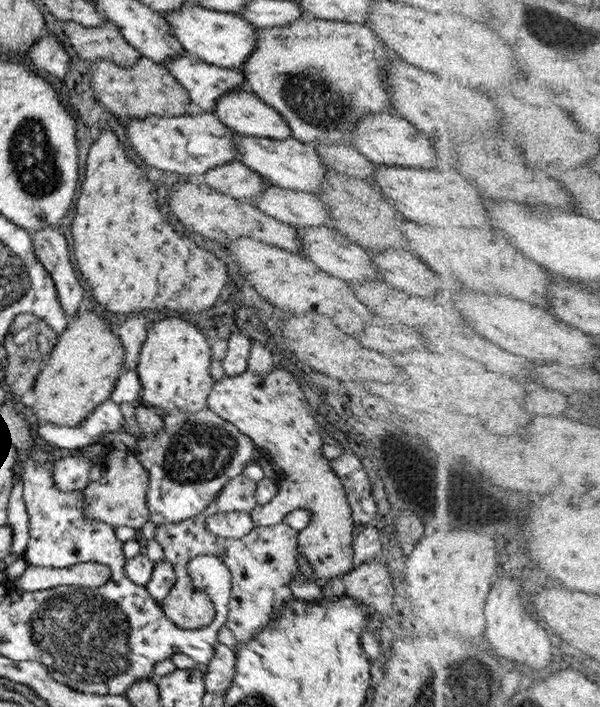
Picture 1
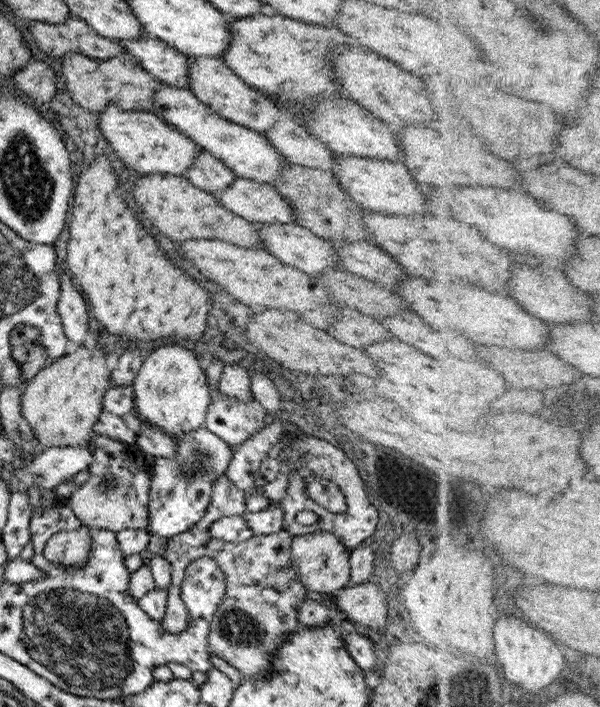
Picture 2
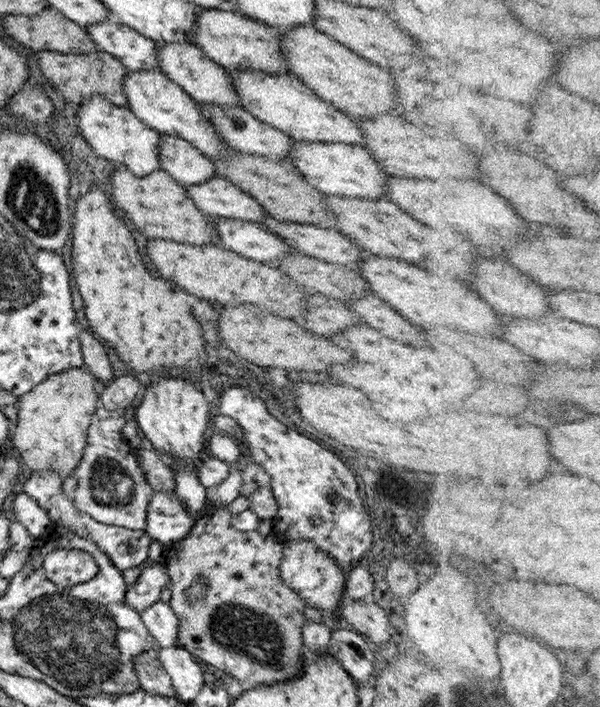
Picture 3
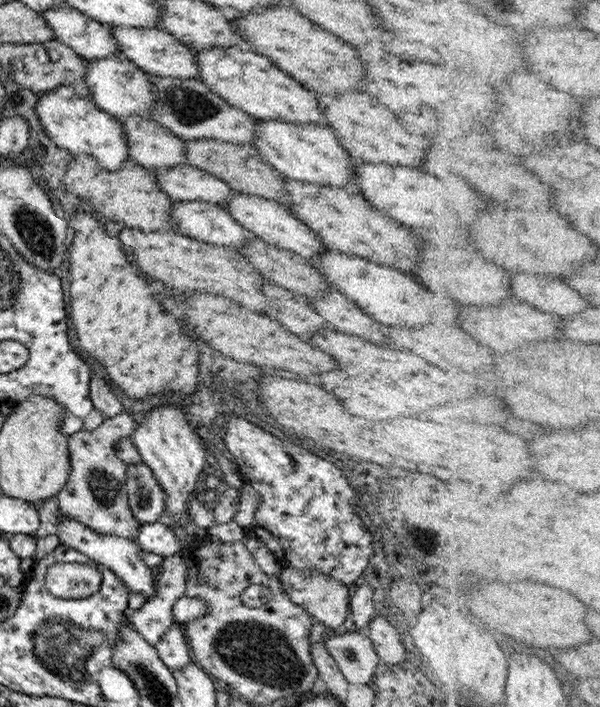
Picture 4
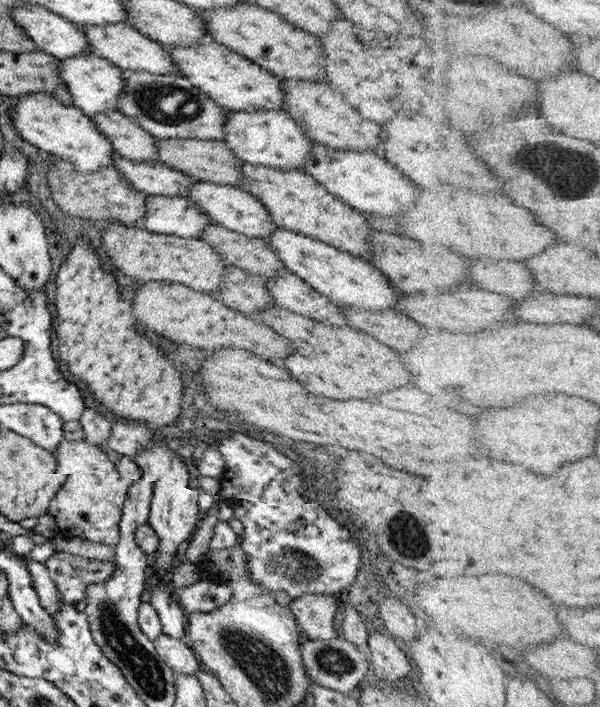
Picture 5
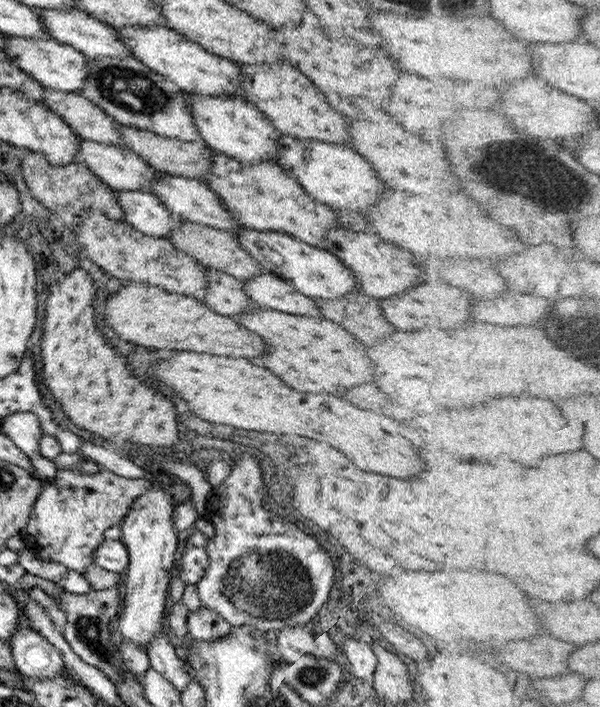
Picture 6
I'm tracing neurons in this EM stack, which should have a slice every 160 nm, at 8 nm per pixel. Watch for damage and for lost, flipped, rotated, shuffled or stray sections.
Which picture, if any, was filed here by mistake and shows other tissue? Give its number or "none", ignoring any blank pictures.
none

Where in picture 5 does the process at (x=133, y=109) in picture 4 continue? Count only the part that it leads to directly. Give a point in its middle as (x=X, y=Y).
(x=95, y=83)

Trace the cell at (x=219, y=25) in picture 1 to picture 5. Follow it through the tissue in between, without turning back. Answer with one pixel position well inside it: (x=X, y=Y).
(x=83, y=4)

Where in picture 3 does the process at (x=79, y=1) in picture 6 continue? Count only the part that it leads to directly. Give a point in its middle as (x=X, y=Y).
(x=233, y=40)

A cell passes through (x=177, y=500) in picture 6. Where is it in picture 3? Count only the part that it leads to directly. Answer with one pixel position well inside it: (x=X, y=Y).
(x=110, y=487)

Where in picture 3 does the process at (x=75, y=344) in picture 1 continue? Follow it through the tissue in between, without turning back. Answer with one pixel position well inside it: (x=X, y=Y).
(x=53, y=420)

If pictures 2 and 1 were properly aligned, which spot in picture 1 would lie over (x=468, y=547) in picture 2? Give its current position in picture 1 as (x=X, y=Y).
(x=465, y=546)

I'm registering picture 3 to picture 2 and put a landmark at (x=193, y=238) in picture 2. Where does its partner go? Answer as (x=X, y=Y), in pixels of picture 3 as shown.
(x=190, y=242)

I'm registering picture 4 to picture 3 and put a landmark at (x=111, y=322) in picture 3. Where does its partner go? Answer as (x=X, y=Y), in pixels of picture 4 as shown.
(x=109, y=325)

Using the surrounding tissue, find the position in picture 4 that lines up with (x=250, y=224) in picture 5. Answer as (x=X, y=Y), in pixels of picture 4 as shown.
(x=256, y=228)

